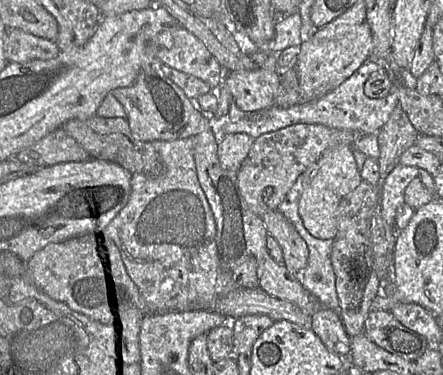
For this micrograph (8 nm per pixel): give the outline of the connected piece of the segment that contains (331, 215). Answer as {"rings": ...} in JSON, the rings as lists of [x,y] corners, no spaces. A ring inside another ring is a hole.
{"rings":[[[350,144],[338,145],[328,149],[303,173],[304,188],[298,211],[304,227],[316,238],[334,240],[337,234],[339,204],[362,181],[354,151]]]}

